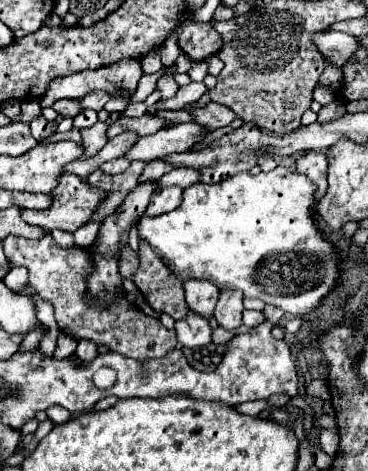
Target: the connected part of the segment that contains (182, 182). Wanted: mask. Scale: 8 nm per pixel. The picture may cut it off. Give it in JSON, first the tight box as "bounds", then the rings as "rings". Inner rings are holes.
{"bounds":[158,167,202,189],"rings":[[[178,167],[178,169],[170,171],[170,173],[166,173],[166,175],[160,179],[158,187],[166,187],[166,185],[178,185],[178,187],[186,189],[188,185],[196,183],[196,181],[200,179],[200,175],[202,175],[202,173],[200,173],[198,169],[192,169],[192,167]]]}

